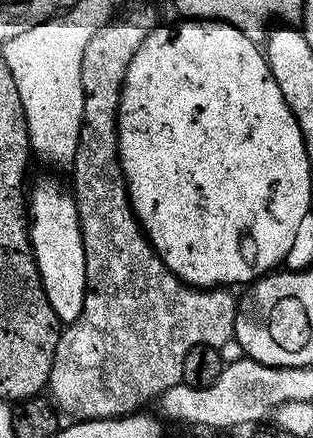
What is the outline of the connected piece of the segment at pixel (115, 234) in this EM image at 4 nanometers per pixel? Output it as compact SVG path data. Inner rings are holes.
M111 19L93 35L84 49L81 80L84 88L84 117L74 161L69 165L71 185L79 226L85 247L87 294L81 315L60 332L49 382L49 397L71 419L105 420L133 414L146 401L154 402L169 387L183 379L185 355L198 345L223 347L235 335L237 297L230 288L196 289L186 285L156 255L127 198L127 184L119 162L119 96L125 71L141 43L147 38L148 26L139 21Z

